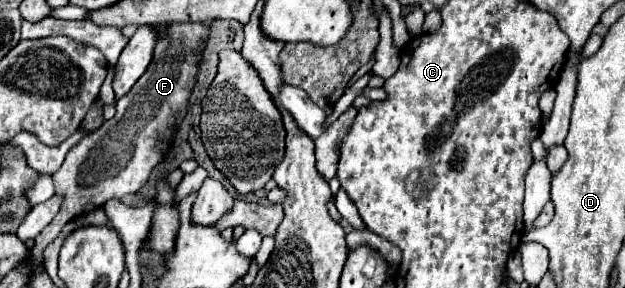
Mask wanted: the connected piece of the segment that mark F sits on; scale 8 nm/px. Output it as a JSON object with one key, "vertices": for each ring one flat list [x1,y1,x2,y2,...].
{"vertices":[[172,23,168,31,170,33,158,41,154,59,146,73,124,97,118,99,116,115,98,131,82,137,80,143,74,145,66,155,62,167,52,175,54,187,64,197,64,201,52,223,44,227,42,233,34,239,34,247,30,249,30,267,34,267,34,259,42,261,44,249,60,235,62,227,70,219,94,211,110,199,136,193,148,181,152,169,158,167,164,159,162,151,158,149,158,135,162,131,176,129,182,123,192,89,196,85,196,49,210,35,210,29,202,23]]}

